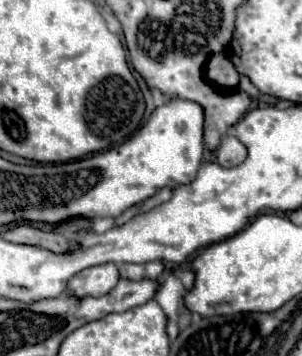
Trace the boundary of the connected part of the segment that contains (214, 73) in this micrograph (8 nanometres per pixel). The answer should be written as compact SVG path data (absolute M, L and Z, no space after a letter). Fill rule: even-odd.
M227 53L211 55L205 65L205 75L213 85L217 85L221 89L231 89L231 87L237 87L237 83L239 83L239 73L233 67L233 63L229 61Z

